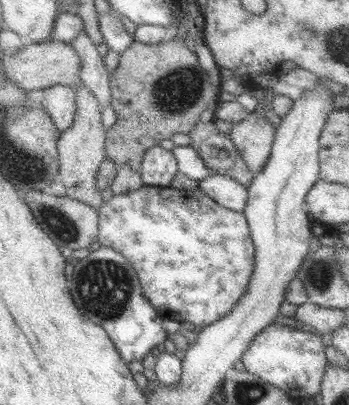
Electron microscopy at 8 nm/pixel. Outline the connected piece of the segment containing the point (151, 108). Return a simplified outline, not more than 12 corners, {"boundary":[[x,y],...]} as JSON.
{"boundary":[[181,38],[136,40],[111,72],[105,154],[140,172],[188,135],[210,75]]}

